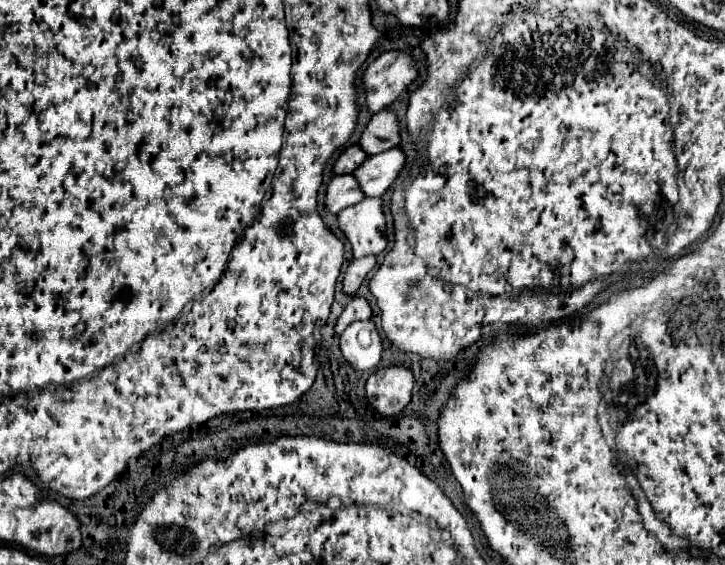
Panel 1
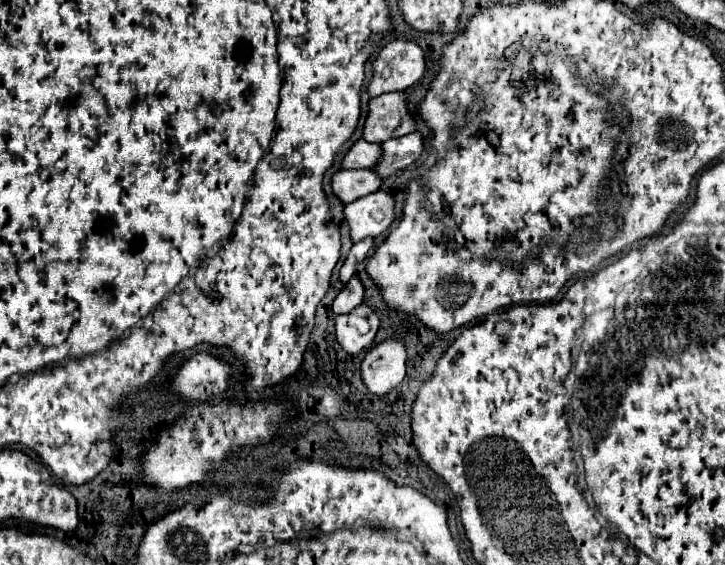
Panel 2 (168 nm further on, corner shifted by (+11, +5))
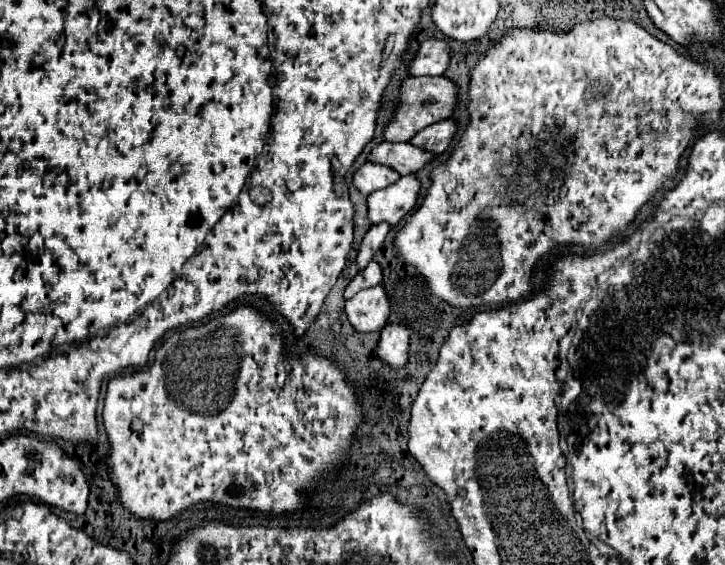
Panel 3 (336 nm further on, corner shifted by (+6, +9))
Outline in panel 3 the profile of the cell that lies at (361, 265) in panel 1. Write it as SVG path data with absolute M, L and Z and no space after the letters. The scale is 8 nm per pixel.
M381 222L381 224L373 224L369 228L369 232L365 234L363 242L361 242L361 248L359 248L359 254L357 254L357 264L359 268L365 268L371 260L373 260L373 254L381 248L387 232L389 232L389 224L387 222Z

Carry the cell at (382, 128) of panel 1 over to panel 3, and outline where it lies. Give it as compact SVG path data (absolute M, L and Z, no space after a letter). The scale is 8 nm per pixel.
M409 76L401 86L403 104L399 106L391 124L385 128L385 140L387 142L409 142L419 130L435 122L451 118L459 102L457 94L459 94L459 88L455 86L453 80L445 76Z

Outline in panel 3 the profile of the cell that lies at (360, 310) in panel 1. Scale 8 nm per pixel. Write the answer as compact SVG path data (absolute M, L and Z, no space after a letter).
M369 262L367 268L363 268L347 286L345 290L345 298L353 298L359 290L363 288L371 288L371 286L377 286L381 282L381 266L377 262Z

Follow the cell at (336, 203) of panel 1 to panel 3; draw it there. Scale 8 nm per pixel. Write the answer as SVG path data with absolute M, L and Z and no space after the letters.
M367 162L365 166L361 166L357 172L355 172L355 186L361 190L365 190L363 194L369 196L371 192L375 190L381 190L381 188L387 188L389 184L397 182L401 176L391 170L389 166L381 166L381 164L373 164L373 162Z

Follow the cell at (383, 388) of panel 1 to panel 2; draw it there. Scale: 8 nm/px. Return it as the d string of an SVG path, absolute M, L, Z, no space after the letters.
M384 340L368 350L362 362L362 382L376 394L392 392L406 376L406 350L396 340Z

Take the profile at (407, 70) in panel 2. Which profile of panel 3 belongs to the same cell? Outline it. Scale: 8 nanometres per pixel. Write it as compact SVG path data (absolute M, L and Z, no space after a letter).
M429 38L421 44L411 62L411 76L441 76L451 60L451 46L445 40Z

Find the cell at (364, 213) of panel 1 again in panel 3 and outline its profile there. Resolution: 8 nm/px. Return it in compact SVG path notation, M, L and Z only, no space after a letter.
M413 174L413 176L403 176L395 184L369 194L367 206L371 224L389 222L391 226L397 226L413 210L419 190L421 182Z

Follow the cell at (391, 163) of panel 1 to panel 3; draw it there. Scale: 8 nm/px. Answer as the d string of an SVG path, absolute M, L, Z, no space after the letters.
M443 120L443 122L431 124L429 128L421 130L411 140L411 144L417 146L417 148L429 150L433 154L443 154L451 146L451 140L453 140L455 132L457 132L457 122L455 120Z

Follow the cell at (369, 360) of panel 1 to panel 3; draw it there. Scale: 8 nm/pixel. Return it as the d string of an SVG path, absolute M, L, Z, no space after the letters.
M383 284L357 292L353 298L347 300L345 312L355 330L359 332L381 330L389 318L389 300Z

